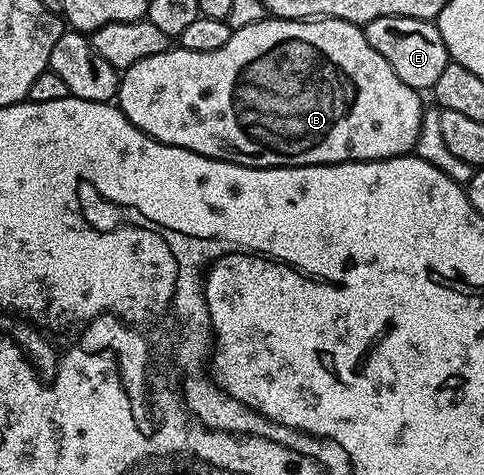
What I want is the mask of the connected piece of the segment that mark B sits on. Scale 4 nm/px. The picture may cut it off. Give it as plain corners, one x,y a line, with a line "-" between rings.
265,17
256,24
233,31
230,41
226,41
222,49
210,49
210,53
194,53
176,45
162,53
154,53
154,57
142,57
142,61
134,61
134,65
123,68
115,102
120,112
138,129
142,129
142,133
171,147
190,149
199,155
225,159
228,163
237,163
243,167
317,167
323,163
369,163
372,159
389,159
409,154
420,140
420,125
426,114
426,108
420,99
423,99
421,92
406,85
406,81
402,81
402,77
398,77
398,73
390,69
386,57
382,57
382,53
378,53
378,49
374,49
370,41
366,41
361,24
327,17

